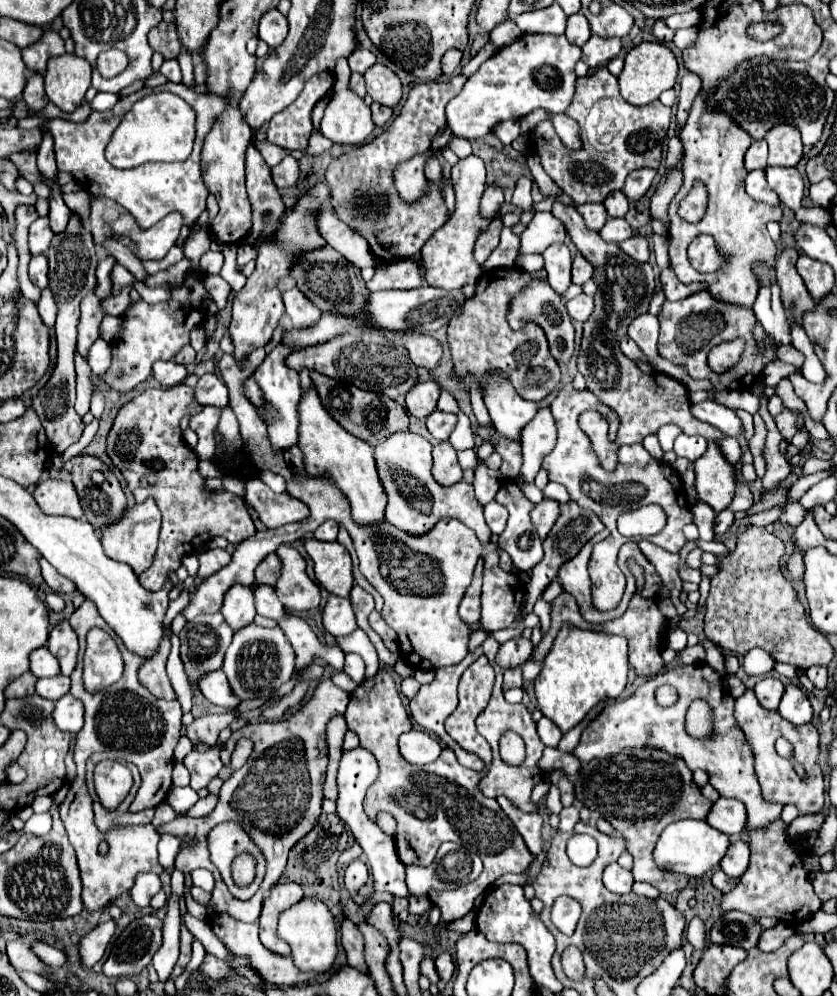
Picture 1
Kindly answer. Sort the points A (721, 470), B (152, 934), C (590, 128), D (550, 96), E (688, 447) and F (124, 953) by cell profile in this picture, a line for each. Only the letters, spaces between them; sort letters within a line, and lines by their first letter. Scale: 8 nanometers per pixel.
A
B F
C
D
E

